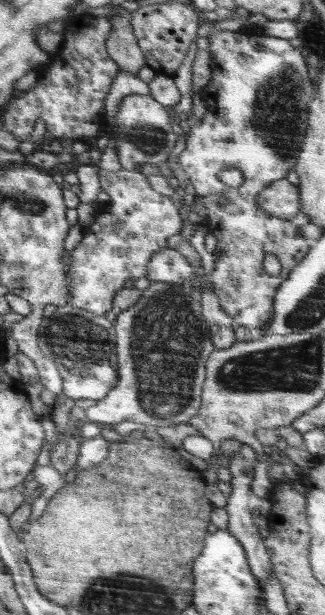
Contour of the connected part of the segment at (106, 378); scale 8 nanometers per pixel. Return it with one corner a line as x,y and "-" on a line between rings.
71,304
58,307
56,312
43,322
39,330
39,349
57,366
62,375
63,393
71,399
95,399
97,401
106,397
119,383
119,358
117,348
118,332
115,322
97,315
95,312
72,306

